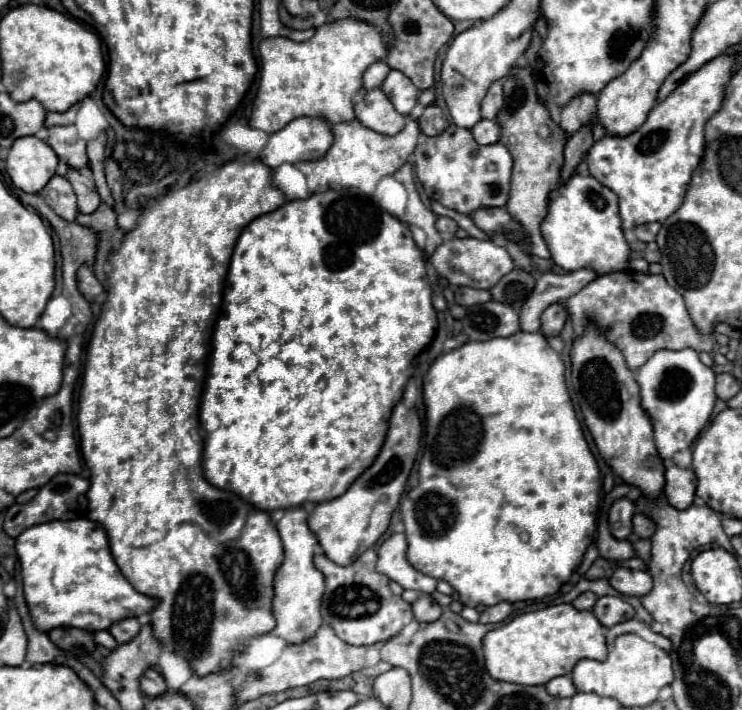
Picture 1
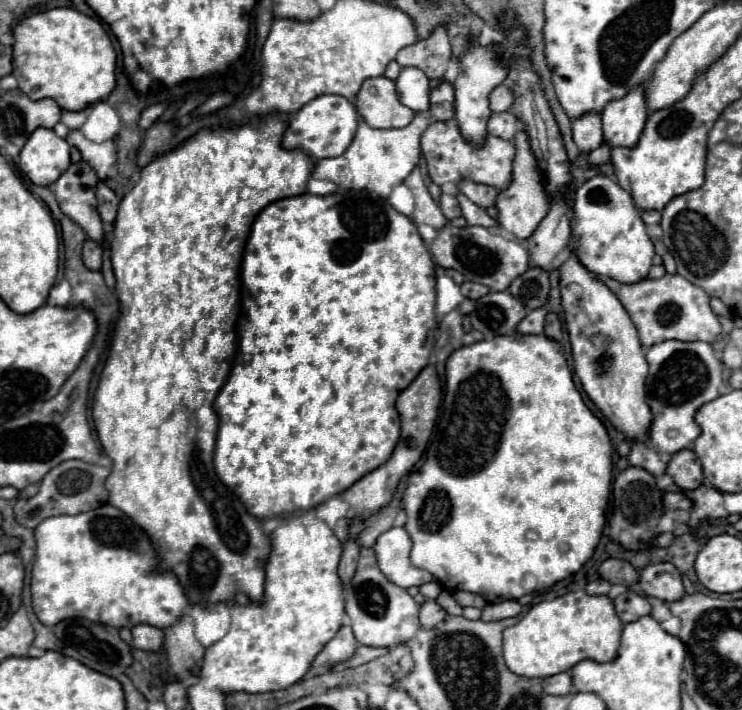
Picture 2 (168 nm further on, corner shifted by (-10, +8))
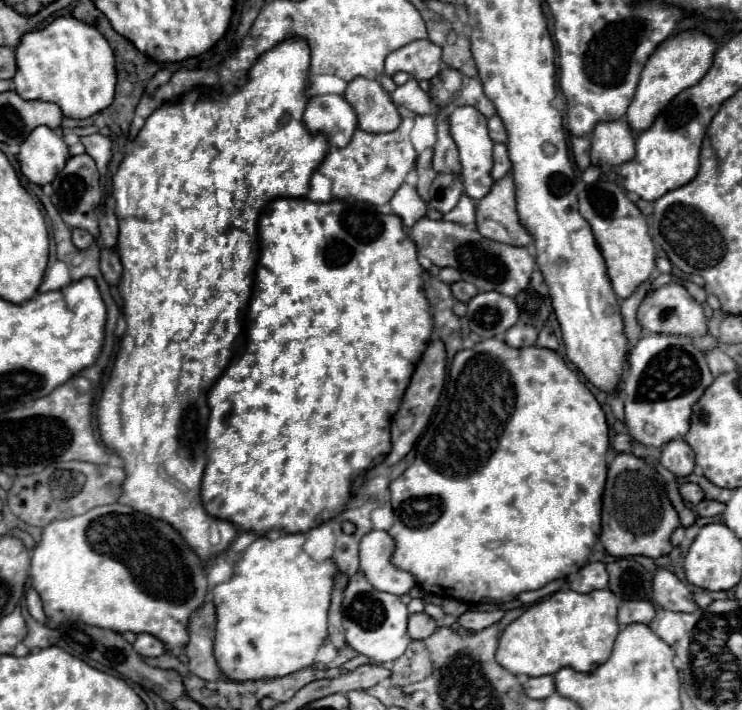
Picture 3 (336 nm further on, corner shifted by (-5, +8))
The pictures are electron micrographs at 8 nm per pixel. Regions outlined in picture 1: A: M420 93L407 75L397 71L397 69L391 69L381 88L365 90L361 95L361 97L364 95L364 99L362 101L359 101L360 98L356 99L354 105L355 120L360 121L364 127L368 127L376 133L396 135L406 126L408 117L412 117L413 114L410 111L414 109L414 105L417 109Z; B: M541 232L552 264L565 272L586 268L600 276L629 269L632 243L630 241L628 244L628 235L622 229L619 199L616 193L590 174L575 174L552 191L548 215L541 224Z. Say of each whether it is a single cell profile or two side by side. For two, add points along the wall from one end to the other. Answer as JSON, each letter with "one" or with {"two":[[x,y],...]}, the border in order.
{"A":{"two":[[381,87],[391,105],[407,117]]},"B":"one"}

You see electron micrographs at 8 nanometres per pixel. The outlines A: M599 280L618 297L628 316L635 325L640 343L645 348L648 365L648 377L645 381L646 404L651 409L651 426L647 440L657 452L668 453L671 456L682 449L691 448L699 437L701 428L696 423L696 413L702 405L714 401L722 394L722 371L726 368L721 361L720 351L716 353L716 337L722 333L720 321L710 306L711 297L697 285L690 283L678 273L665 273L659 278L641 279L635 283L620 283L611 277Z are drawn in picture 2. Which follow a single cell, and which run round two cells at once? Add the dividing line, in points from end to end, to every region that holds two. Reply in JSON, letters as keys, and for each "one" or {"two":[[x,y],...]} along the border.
{"A":{"two":[[713,344],[705,340],[684,341],[667,339],[652,344],[646,349]]}}

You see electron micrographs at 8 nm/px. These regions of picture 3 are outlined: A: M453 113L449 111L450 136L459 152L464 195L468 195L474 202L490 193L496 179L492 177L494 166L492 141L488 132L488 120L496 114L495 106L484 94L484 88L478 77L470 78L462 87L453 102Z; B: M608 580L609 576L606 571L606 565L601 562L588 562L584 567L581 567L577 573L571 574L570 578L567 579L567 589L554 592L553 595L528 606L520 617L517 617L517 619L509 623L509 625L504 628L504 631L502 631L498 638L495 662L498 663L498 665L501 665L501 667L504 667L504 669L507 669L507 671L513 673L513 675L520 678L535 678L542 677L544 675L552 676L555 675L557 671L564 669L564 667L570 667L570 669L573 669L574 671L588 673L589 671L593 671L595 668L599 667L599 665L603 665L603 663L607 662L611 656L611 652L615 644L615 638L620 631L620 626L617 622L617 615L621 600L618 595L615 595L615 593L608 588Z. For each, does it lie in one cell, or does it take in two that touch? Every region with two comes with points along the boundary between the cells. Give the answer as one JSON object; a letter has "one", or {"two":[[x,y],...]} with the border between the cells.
{"A":{"two":[[453,105],[469,104],[487,120]]},"B":{"two":[[567,588],[570,587],[581,593],[597,588],[607,588]]}}

